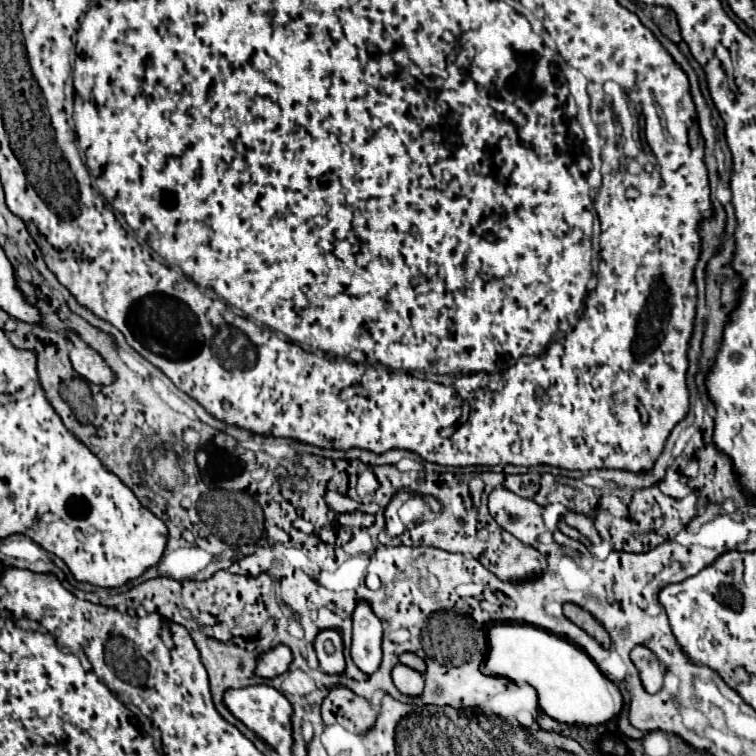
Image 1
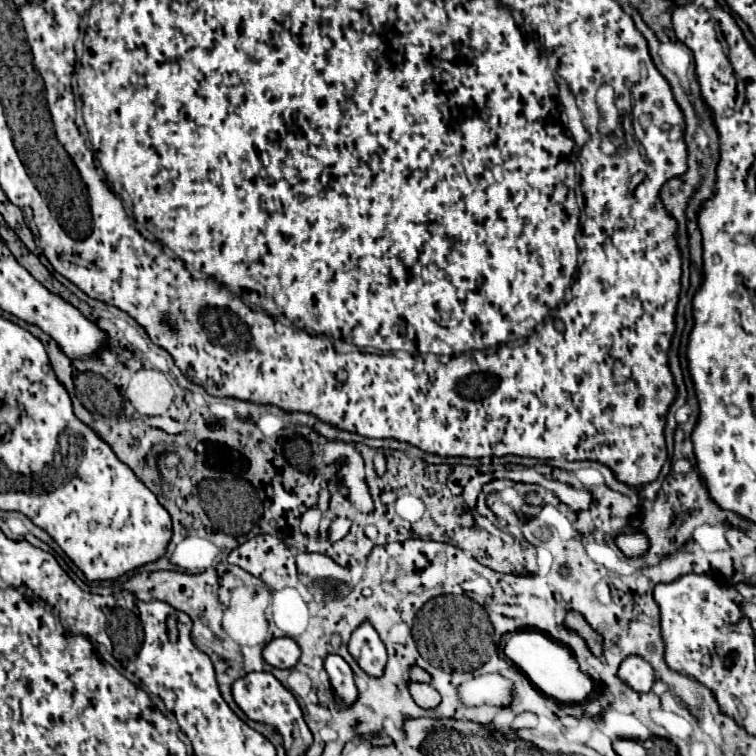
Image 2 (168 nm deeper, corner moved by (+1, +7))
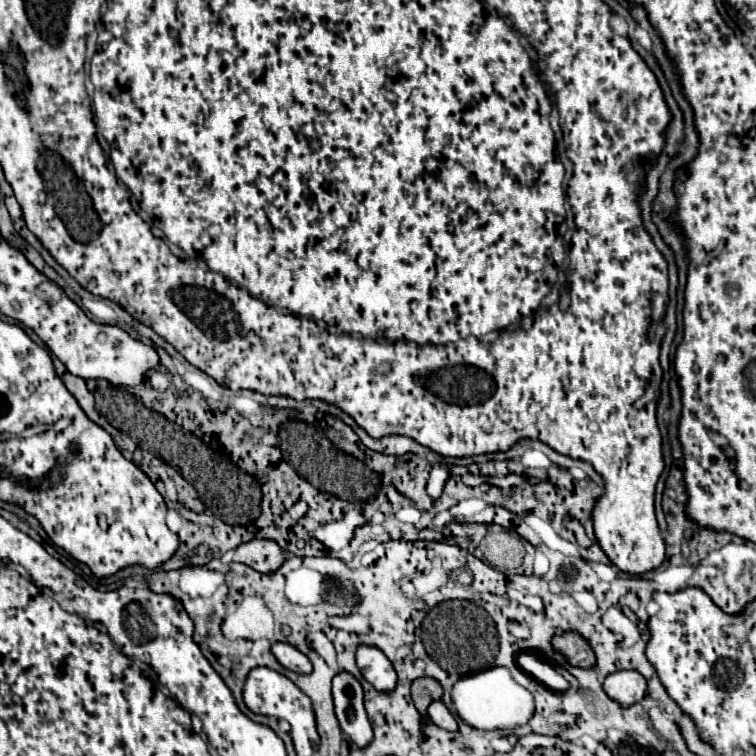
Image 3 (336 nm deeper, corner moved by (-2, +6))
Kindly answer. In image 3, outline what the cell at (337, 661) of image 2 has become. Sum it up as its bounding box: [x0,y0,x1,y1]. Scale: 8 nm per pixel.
[333,672,373,748]

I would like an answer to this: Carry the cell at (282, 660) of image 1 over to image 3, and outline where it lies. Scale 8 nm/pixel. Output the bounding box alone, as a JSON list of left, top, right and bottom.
[271,642,311,674]

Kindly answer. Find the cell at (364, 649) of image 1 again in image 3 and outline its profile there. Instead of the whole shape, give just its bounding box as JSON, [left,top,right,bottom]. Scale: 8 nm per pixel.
[357,644,397,690]

